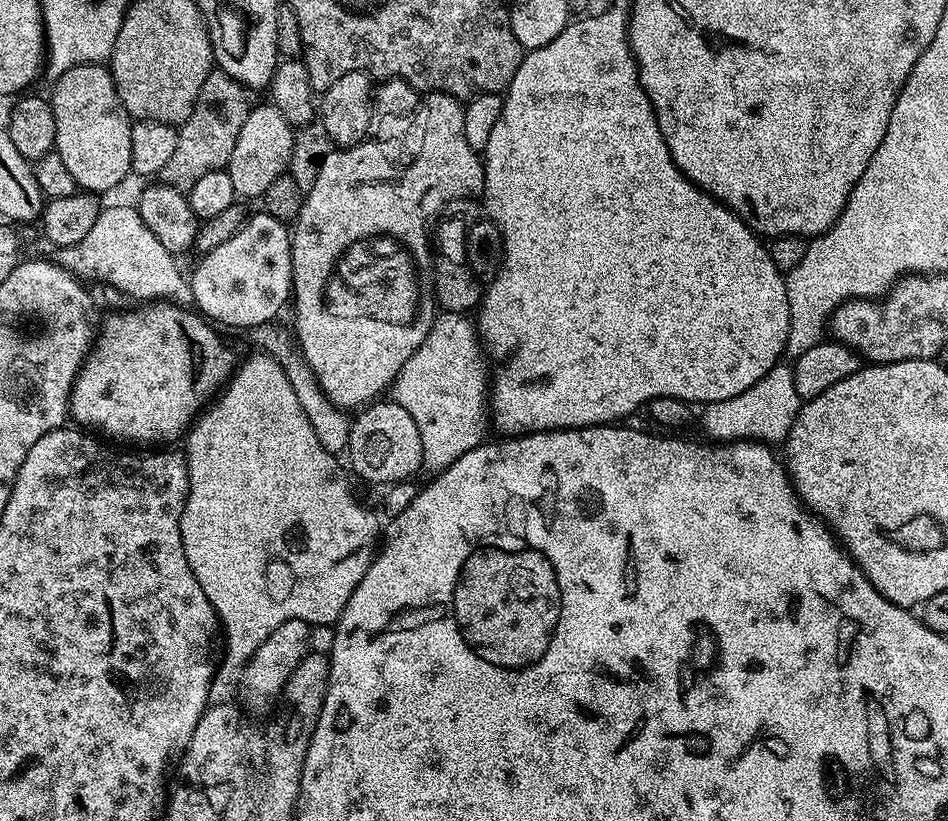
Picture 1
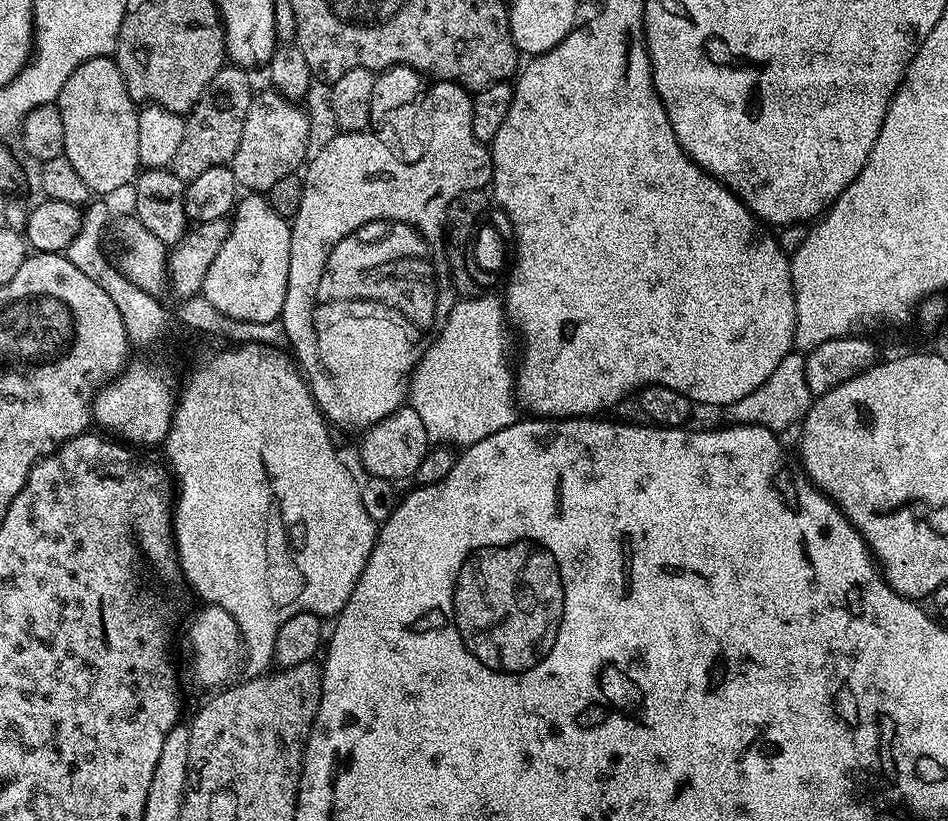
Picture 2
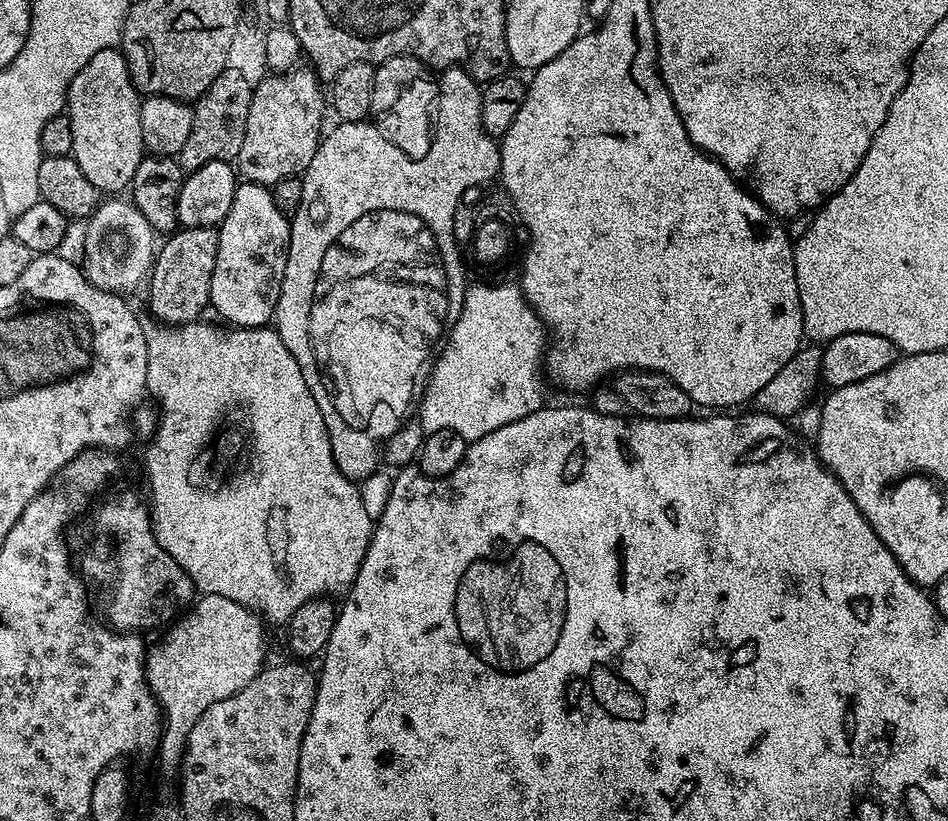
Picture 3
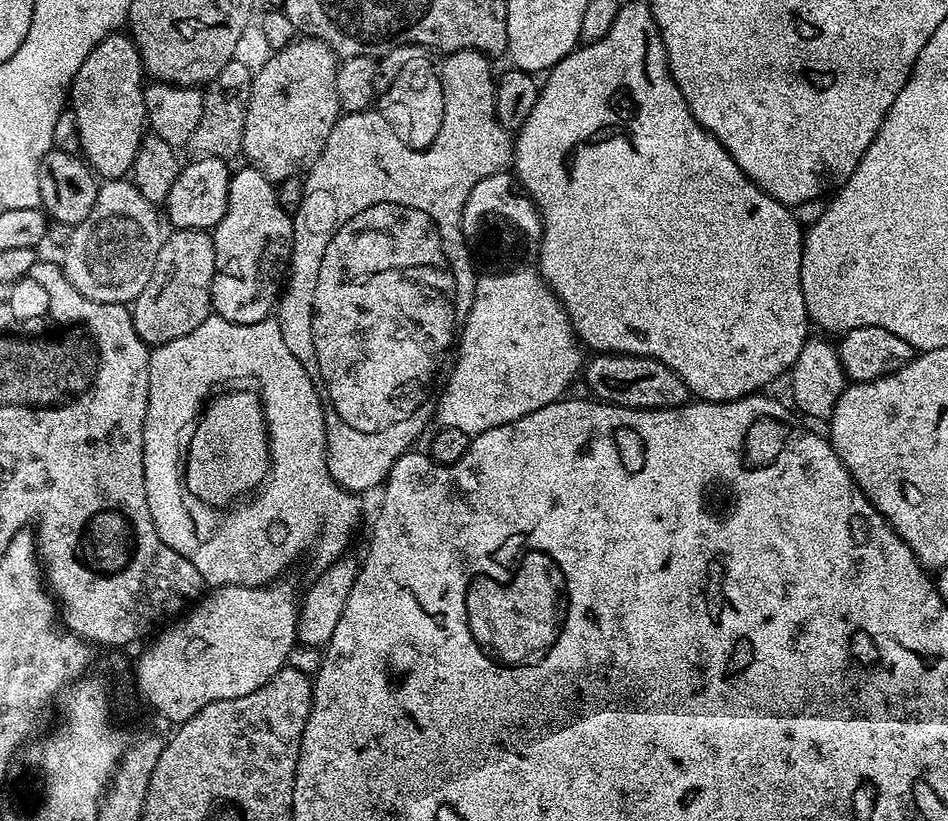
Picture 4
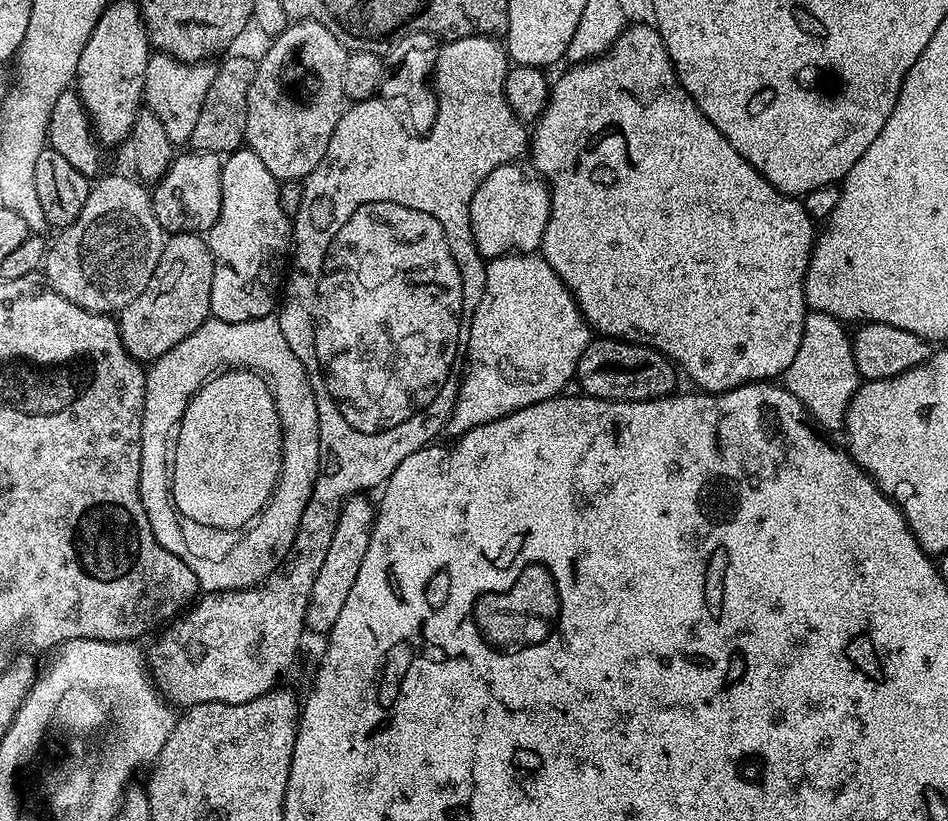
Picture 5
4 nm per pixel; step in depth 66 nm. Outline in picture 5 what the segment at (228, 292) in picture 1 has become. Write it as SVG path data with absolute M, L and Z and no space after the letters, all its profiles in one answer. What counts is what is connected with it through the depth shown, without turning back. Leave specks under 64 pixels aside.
M241 146L236 151L227 153L220 173L222 174L222 210L218 214L218 222L214 222L212 229L206 233L208 249L212 251L212 257L216 263L214 266L214 281L216 281L216 284L282 284L286 276L284 255L287 252L289 255L290 249L293 247L294 228L290 223L290 217L282 210L282 202L280 201L281 181L276 180L274 174L270 174L270 170L266 170L266 166L262 163L262 158L258 158L258 154L251 152L247 146Z

